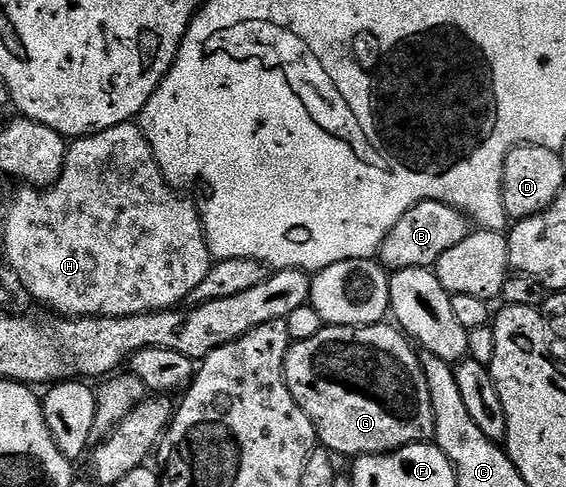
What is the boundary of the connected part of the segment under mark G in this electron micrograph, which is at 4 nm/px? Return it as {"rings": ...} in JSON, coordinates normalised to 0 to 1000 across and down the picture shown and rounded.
{"rings":[[[572,665],[553,696],[519,702],[509,717],[504,778],[532,844],[539,844],[557,871],[562,912],[601,940],[693,930],[719,914],[746,914],[767,899],[765,819],[758,819],[758,786],[751,786],[747,743],[735,710],[696,665]]]}

